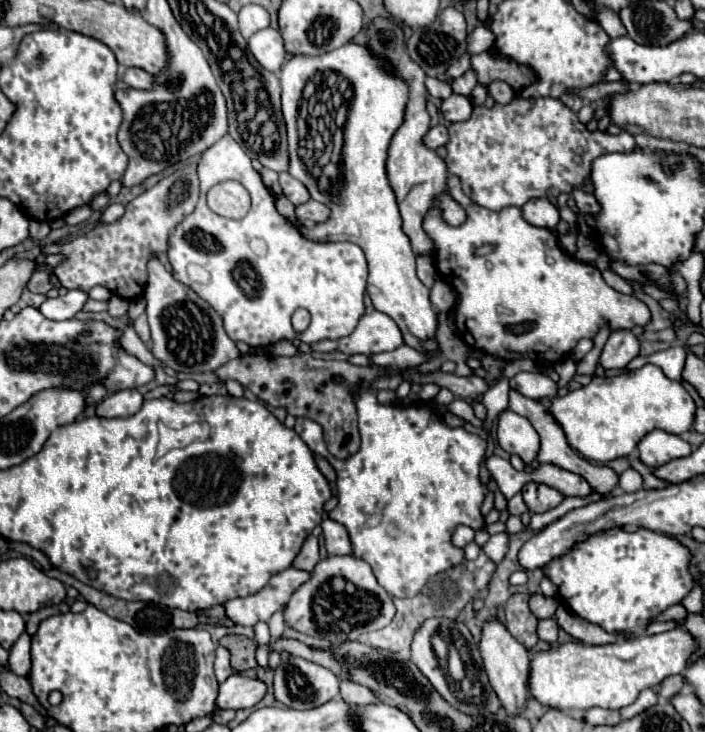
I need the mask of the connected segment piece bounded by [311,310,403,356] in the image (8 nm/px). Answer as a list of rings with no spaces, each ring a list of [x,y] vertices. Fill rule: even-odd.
[[[365,312],[359,318],[357,328],[353,334],[337,338],[337,340],[323,340],[311,344],[311,350],[315,352],[343,352],[347,356],[351,354],[379,354],[395,350],[403,344],[401,332],[397,324],[383,312]]]

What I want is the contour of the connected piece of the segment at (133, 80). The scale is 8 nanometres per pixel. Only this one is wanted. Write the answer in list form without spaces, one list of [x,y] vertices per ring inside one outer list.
[[[129,68],[125,74],[125,84],[129,84],[131,88],[137,88],[137,90],[149,90],[153,86],[153,82],[155,82],[155,78],[139,68]]]

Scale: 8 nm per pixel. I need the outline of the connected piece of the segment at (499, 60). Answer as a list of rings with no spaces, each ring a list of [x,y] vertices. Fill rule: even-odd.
[[[473,54],[471,56],[471,68],[477,70],[479,84],[491,84],[493,80],[503,80],[511,88],[521,90],[537,80],[535,72],[529,66],[521,66],[509,58],[503,58],[499,54]]]

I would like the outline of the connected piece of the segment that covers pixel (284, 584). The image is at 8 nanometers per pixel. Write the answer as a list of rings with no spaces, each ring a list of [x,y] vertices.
[[[287,568],[279,574],[273,574],[267,586],[259,590],[257,594],[245,596],[245,598],[233,598],[227,600],[225,614],[243,626],[253,626],[257,622],[267,622],[285,602],[289,602],[291,594],[309,580],[309,572]]]

